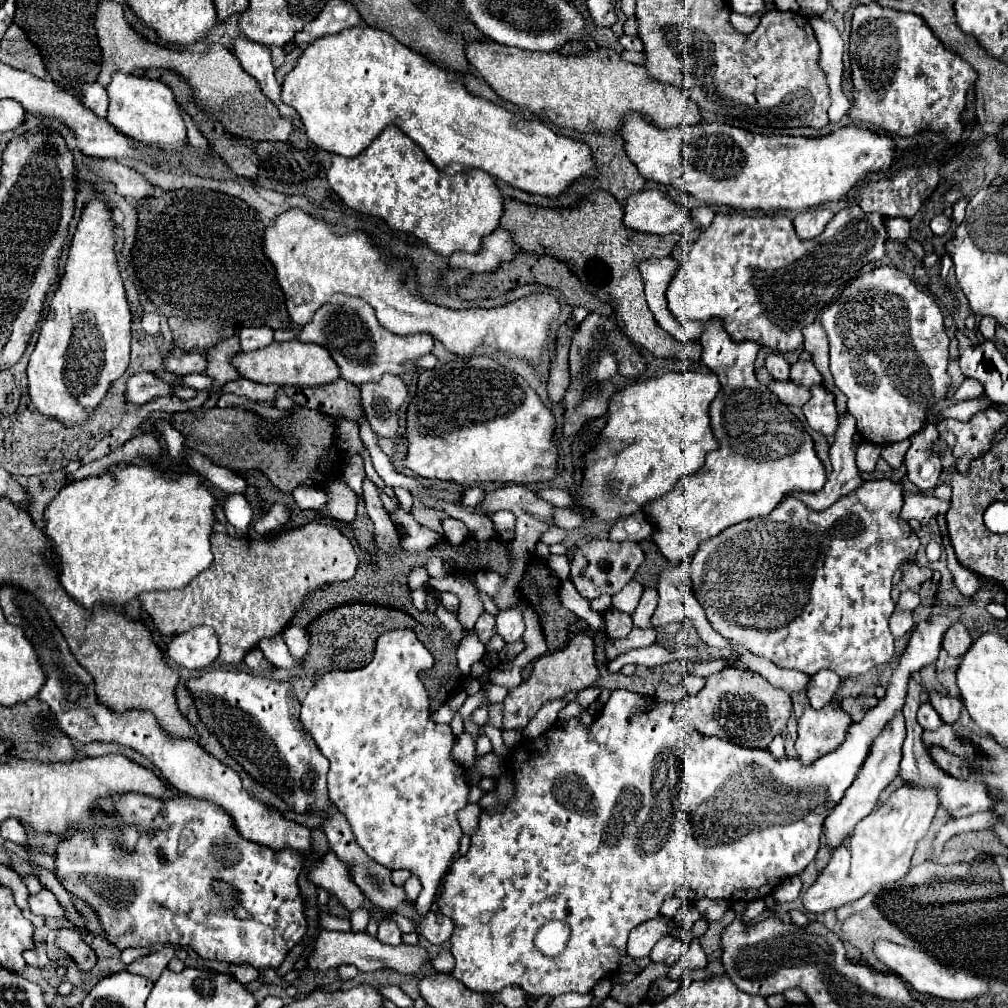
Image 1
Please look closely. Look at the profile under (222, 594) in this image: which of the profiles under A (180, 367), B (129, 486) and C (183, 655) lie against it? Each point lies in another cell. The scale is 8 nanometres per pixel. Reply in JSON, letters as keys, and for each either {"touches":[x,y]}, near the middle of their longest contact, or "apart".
{"A":"apart","B":{"touches":[188,581]},"C":{"touches":[215,635]}}

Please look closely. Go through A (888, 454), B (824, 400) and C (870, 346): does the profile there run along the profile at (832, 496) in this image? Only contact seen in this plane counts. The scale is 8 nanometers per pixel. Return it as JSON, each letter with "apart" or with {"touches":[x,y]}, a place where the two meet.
{"A":"apart","B":{"touches":[837,426]},"C":{"touches":[854,420]}}

